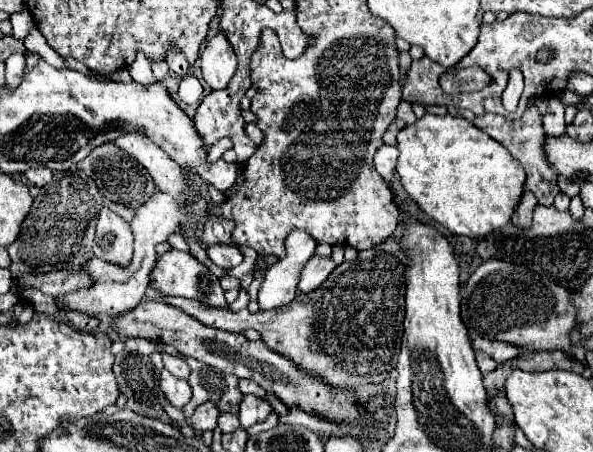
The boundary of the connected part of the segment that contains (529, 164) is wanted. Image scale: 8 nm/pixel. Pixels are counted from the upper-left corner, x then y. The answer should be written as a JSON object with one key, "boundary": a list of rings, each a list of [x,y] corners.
{"boundary":[[[528,105],[528,109],[524,111],[522,119],[510,121],[510,119],[506,119],[502,115],[484,113],[484,115],[480,115],[480,117],[474,119],[474,125],[478,129],[482,129],[484,133],[488,133],[498,143],[502,143],[512,153],[512,157],[522,163],[522,167],[526,171],[526,189],[536,195],[538,203],[540,205],[552,205],[552,201],[560,193],[560,189],[556,185],[556,171],[546,161],[546,155],[542,151],[542,145],[544,145],[544,129],[542,129],[542,119],[540,119],[540,113],[538,113],[536,105]]]}

